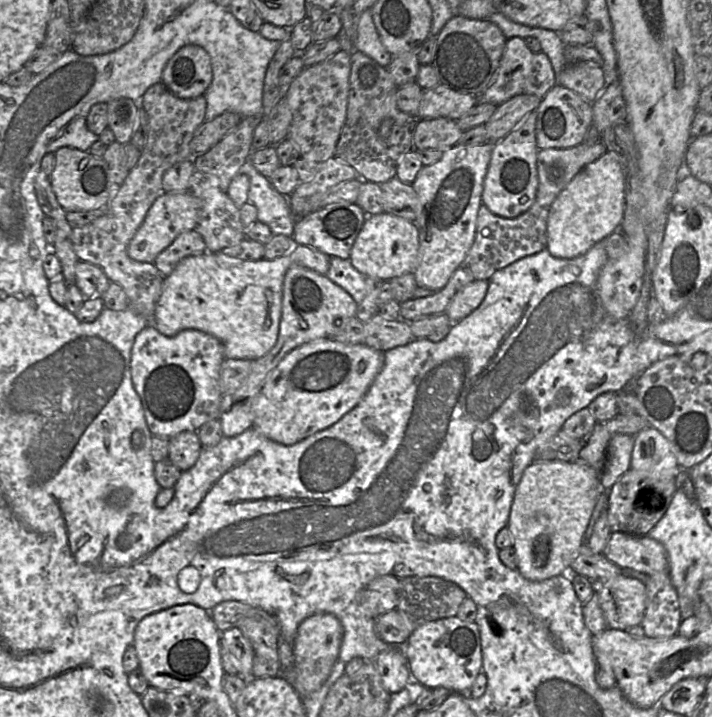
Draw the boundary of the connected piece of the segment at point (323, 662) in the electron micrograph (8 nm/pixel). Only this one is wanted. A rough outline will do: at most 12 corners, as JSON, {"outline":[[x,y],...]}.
{"outline":[[331,613],[300,624],[293,647],[300,697],[326,682],[343,635]]}

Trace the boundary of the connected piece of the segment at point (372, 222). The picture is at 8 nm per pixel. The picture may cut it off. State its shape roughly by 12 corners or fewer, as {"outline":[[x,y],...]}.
{"outline":[[387,213],[367,216],[350,254],[365,277],[414,273],[419,233]]}

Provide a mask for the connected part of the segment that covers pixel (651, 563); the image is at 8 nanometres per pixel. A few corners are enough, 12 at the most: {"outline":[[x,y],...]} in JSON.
{"outline":[[612,532],[603,554],[623,570],[669,572],[664,546]]}

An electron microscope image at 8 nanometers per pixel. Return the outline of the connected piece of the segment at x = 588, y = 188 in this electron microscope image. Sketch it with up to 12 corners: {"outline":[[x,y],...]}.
{"outline":[[606,151],[552,203],[549,253],[573,259],[617,230],[623,158]]}

